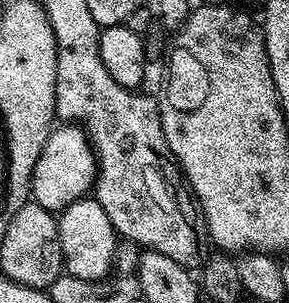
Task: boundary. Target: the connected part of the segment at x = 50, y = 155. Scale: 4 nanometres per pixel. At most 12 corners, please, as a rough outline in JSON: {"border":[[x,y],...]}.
{"border":[[84,129],[50,130],[32,201],[60,212],[94,189],[97,155]]}

